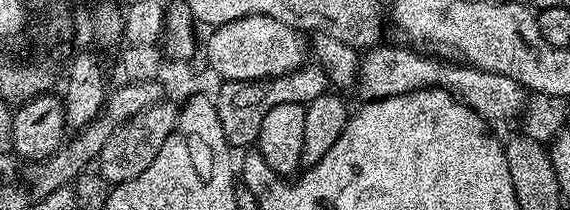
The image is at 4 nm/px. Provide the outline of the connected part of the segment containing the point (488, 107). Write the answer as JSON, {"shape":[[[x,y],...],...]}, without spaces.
{"shape":[[[379,43],[365,50],[358,67],[358,81],[362,85],[363,98],[385,99],[399,97],[416,89],[446,89],[470,109],[494,123],[496,119],[517,116],[525,106],[526,91],[510,76],[498,72],[486,72],[474,66],[450,61],[438,61],[417,55],[417,50],[402,45]]]}

